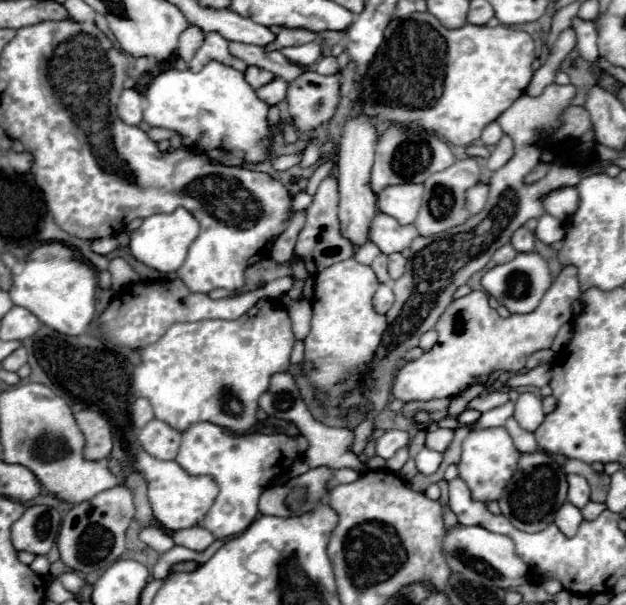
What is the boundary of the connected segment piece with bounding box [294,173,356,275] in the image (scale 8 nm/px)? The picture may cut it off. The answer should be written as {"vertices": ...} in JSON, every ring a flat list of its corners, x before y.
{"vertices":[[330,173,318,187,312,205,308,207,306,213,306,225,298,235,298,243,296,243,296,251,294,255,302,257,306,263,306,269,310,271,310,275,316,275,322,267,330,267,338,261,350,259,354,257,354,245,350,243,350,239,346,239,340,233,340,219,338,219,338,179]]}

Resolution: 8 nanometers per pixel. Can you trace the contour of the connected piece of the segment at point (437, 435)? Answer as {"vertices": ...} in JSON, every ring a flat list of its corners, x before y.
{"vertices":[[438,429,434,433,428,431,426,433,426,445,430,449,436,449,436,451,446,451,446,447,452,441,452,437,454,437,454,431,452,429]]}

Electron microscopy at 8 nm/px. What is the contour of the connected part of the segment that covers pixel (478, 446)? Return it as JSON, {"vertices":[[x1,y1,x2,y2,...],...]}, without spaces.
{"vertices":[[504,427,470,431,462,441,462,459,458,463,458,471,460,471,460,477,472,489,472,495,488,503,488,501,500,499,500,493,508,483,508,477,512,477,512,473,516,471,518,457,520,457,520,451,514,447,512,437,508,437,508,431]]}

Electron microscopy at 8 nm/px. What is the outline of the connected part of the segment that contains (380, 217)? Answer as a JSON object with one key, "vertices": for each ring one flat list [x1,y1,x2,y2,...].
{"vertices":[[378,213,370,221,370,239,386,255,404,251,406,247,410,247,414,237,418,237,418,231,414,225,404,227,394,217,388,217,386,213]]}

